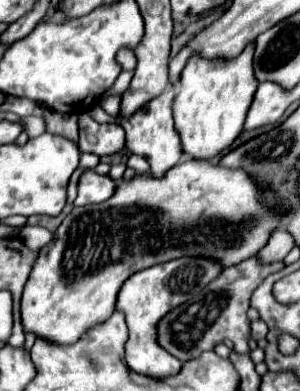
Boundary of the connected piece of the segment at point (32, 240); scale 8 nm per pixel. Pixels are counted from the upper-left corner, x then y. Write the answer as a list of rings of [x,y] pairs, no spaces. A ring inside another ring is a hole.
[[[25,225],[20,232],[20,238],[23,239],[25,245],[32,251],[37,252],[50,243],[53,237],[52,232],[39,226]]]

